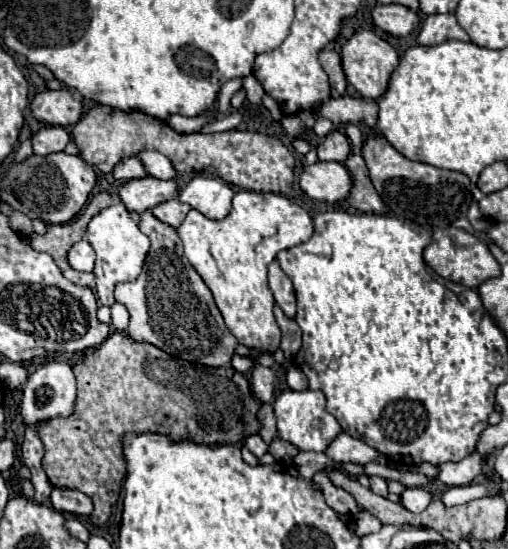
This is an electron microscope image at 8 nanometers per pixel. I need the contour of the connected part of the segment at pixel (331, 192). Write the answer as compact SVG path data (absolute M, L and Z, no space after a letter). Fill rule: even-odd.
M316 161L302 167L300 189L310 199L334 203L350 193L350 175L340 162Z

